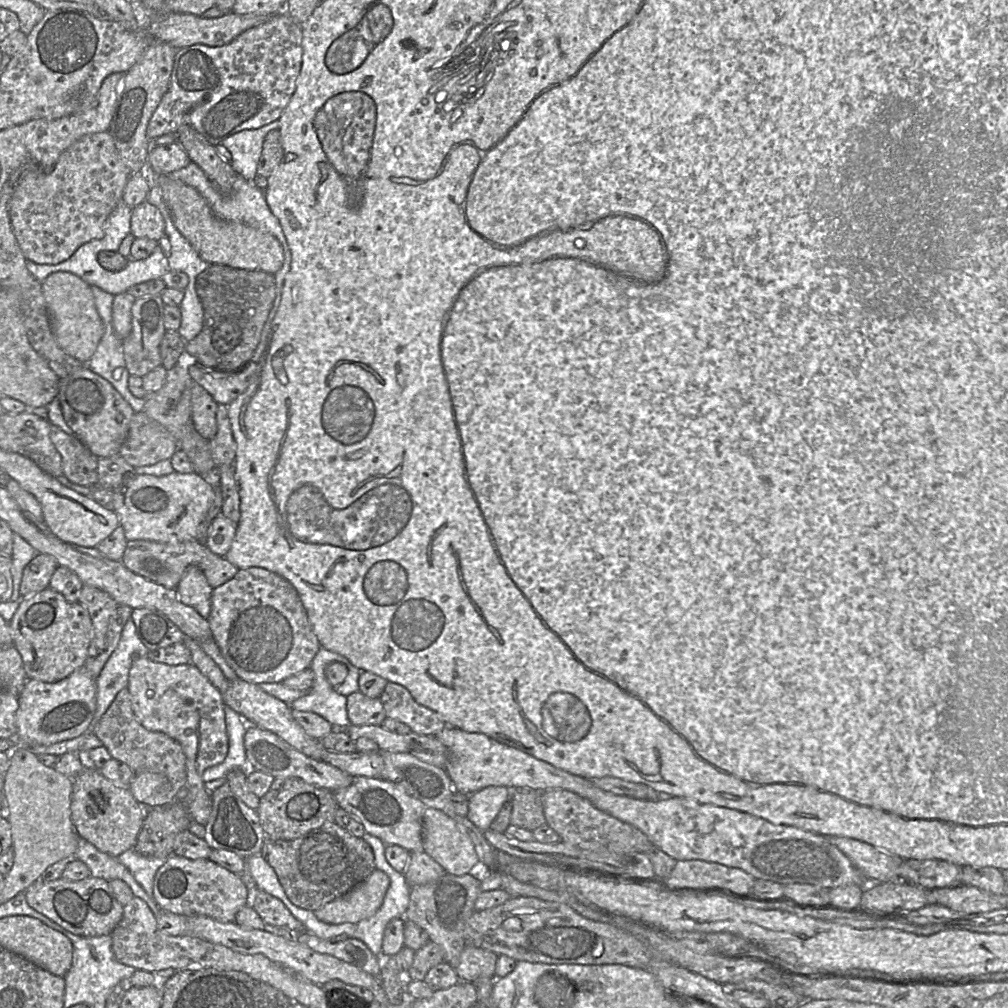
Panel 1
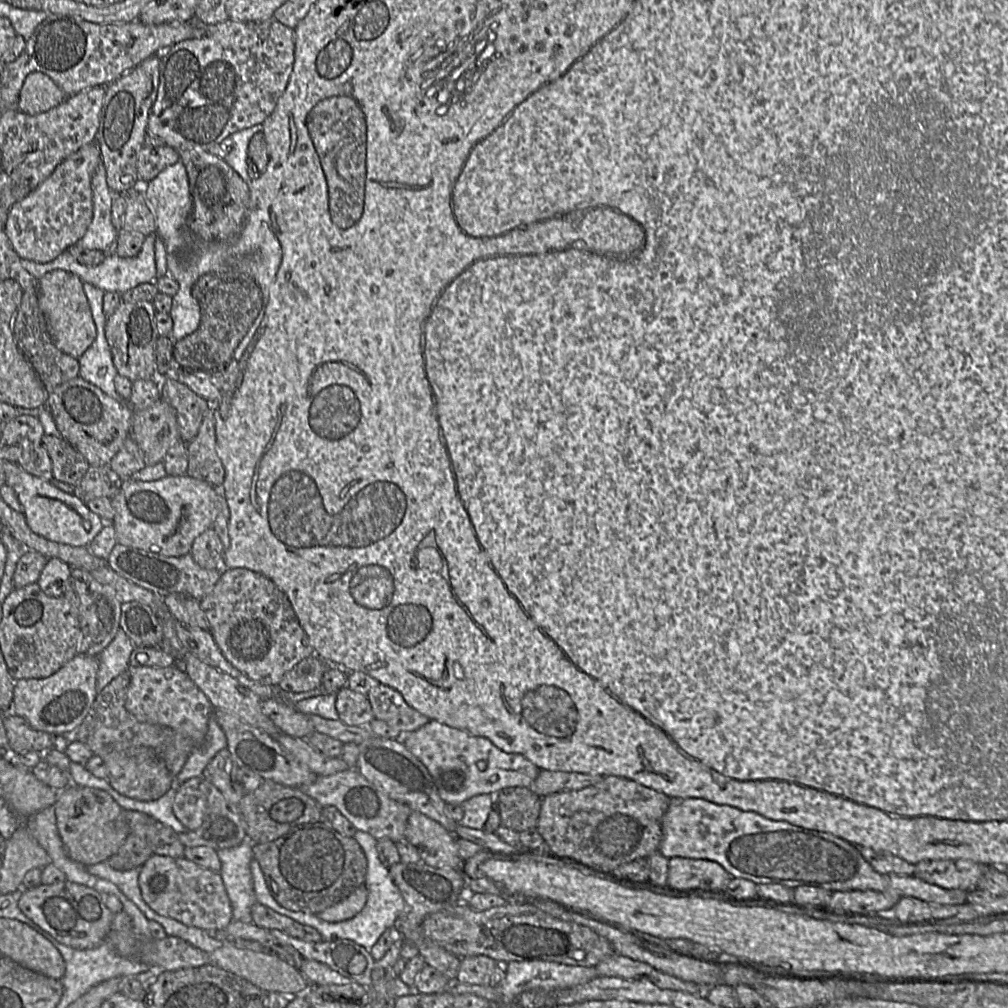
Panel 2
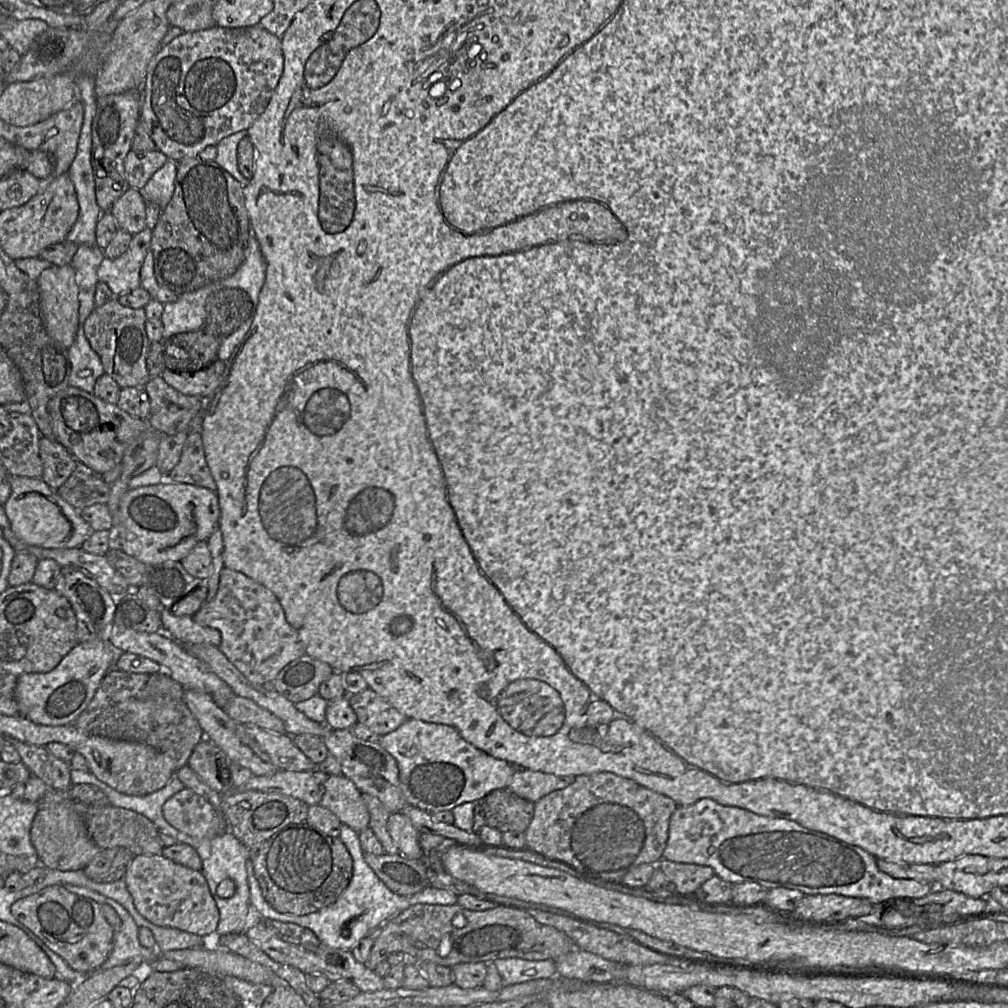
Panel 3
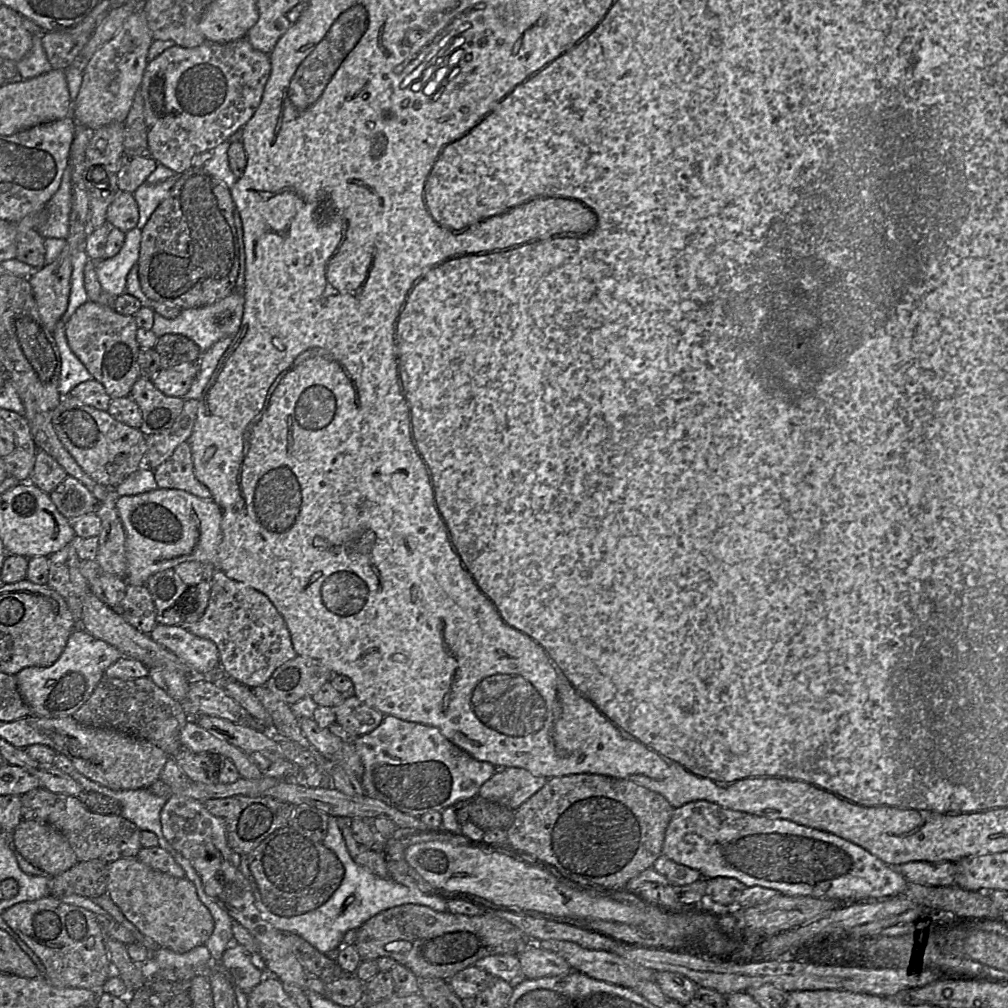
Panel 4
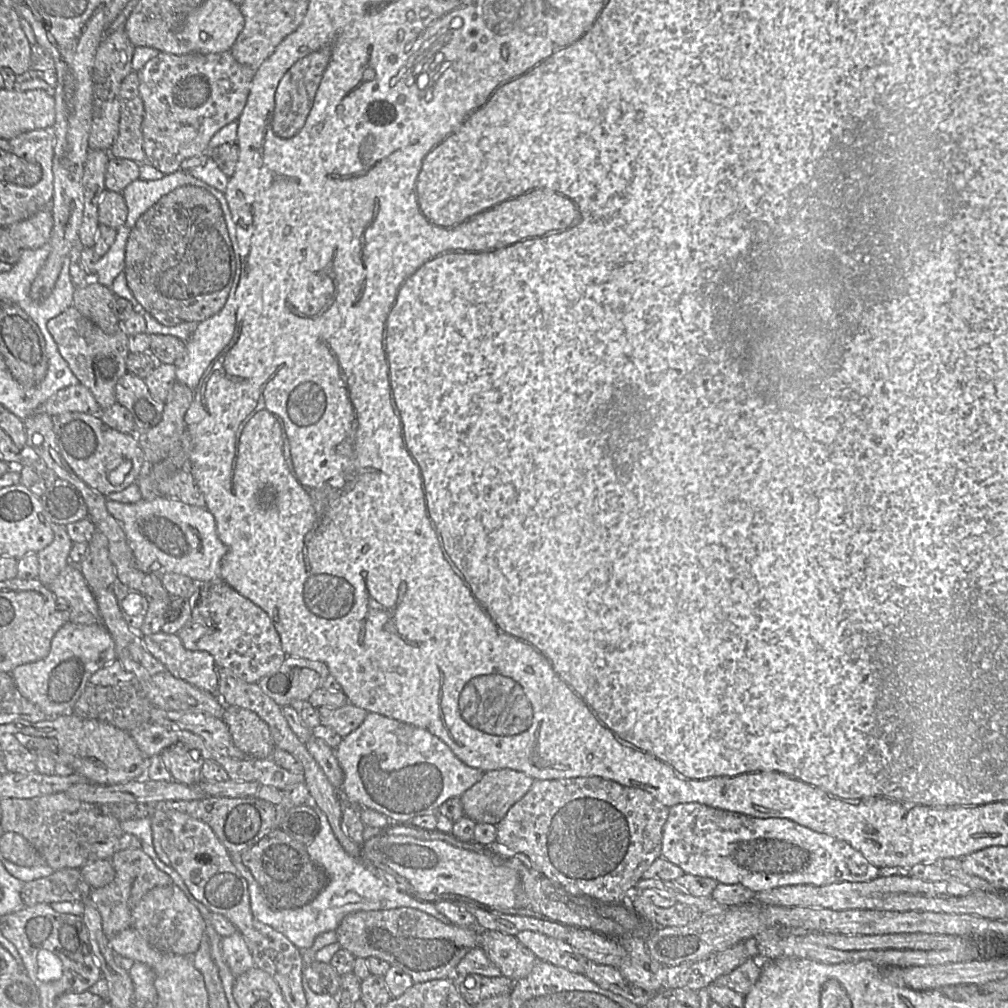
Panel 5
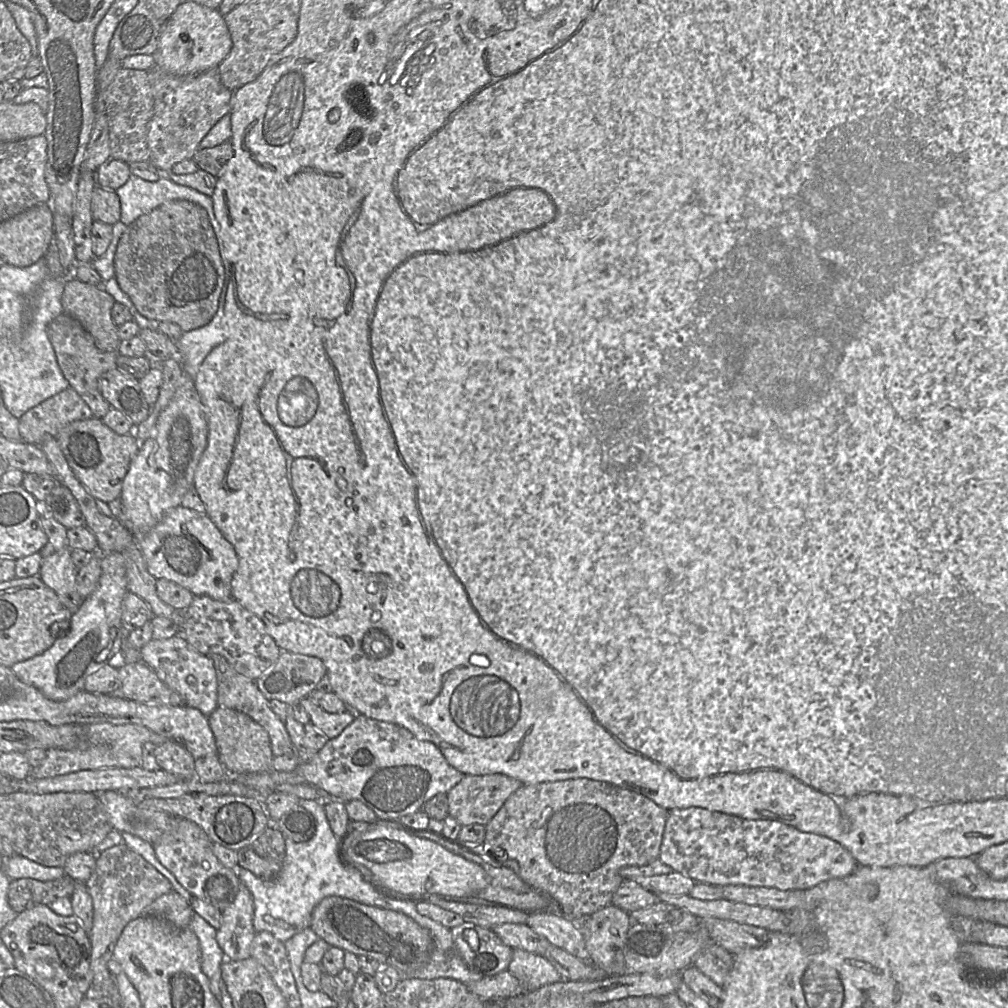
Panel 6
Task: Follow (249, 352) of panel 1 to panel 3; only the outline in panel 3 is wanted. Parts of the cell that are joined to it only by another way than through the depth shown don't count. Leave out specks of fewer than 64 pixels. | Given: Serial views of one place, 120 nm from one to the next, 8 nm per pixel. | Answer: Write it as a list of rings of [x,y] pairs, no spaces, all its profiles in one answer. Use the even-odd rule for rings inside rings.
[[[216,287],[215,292],[209,294],[207,302],[207,318],[205,324],[196,331],[174,334],[161,341],[163,360],[166,369],[181,372],[195,372],[201,370],[217,360],[221,342],[230,334],[237,331],[252,315],[255,316],[255,305],[245,291],[226,287]]]

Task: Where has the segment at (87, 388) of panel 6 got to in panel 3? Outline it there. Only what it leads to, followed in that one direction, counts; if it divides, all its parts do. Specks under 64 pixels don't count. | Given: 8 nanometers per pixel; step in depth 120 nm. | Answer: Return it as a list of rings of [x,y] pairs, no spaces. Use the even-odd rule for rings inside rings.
[[[112,298],[102,306],[95,306],[83,324],[85,337],[99,355],[105,374],[112,377],[121,389],[144,387],[151,378],[146,366],[150,346],[145,331],[146,321],[144,308],[124,307],[116,298]]]

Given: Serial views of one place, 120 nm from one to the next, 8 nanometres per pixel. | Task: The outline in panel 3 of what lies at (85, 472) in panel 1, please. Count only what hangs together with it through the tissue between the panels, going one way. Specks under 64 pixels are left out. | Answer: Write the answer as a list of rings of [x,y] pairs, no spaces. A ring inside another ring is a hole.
[[[41,437],[39,451],[43,463],[41,479],[53,490],[59,489],[79,467],[78,461],[55,439]]]

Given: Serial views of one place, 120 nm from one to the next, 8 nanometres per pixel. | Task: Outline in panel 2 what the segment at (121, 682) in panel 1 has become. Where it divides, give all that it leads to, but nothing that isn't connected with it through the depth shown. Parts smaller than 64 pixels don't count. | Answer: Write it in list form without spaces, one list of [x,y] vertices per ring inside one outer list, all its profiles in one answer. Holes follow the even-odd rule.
[[[120,629],[111,643],[97,656],[97,694],[111,680],[130,668],[129,660],[134,649],[130,638]]]

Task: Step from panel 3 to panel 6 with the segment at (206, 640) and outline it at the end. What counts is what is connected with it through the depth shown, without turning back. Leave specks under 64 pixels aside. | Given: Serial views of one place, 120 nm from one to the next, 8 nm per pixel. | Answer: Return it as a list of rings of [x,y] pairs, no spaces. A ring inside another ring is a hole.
[[[182,633],[168,639],[150,639],[140,649],[141,662],[149,666],[157,677],[181,697],[181,704],[196,708],[209,716],[217,704],[217,676],[212,659],[192,649]]]

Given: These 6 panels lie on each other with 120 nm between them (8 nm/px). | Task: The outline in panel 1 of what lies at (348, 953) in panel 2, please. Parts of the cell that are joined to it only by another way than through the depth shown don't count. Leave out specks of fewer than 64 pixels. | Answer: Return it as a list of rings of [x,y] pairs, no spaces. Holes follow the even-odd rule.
[[[294,930],[292,932],[297,934],[295,942],[305,944],[321,954],[334,956],[378,978],[380,973],[379,961],[364,942],[353,938],[332,942],[318,938],[308,932]]]

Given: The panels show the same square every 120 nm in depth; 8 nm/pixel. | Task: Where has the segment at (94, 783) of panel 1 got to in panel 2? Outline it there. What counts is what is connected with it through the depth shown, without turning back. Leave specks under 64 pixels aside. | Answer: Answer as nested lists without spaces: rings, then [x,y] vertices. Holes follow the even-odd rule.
[[[70,784],[58,793],[53,808],[57,830],[67,856],[84,866],[107,861],[129,835],[124,809],[106,791]]]

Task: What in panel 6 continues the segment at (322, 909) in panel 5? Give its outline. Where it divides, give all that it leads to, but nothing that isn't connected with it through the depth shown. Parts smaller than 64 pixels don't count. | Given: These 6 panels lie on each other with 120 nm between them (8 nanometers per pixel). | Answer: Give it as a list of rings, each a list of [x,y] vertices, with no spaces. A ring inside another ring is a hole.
[[[300,799],[297,805],[313,815],[316,823],[315,833],[306,842],[294,842],[285,838],[285,859],[278,875],[272,880],[263,880],[241,866],[235,867],[241,882],[249,889],[253,897],[253,923],[256,932],[270,932],[275,938],[285,942],[293,935],[310,927],[313,909],[328,896],[340,896],[369,906],[383,902],[386,904],[385,907],[393,909],[418,903],[411,902],[406,896],[389,896],[382,892],[379,885],[365,873],[365,870],[355,865],[345,852],[343,837],[336,837],[331,830],[323,802]]]

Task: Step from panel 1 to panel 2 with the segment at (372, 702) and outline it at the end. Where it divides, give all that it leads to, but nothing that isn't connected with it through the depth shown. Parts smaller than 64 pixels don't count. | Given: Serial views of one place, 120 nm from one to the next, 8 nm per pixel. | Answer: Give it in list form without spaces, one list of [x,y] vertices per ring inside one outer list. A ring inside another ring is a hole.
[[[347,687],[337,691],[336,710],[339,720],[348,726],[364,726],[373,719],[373,711],[367,695],[354,692]]]

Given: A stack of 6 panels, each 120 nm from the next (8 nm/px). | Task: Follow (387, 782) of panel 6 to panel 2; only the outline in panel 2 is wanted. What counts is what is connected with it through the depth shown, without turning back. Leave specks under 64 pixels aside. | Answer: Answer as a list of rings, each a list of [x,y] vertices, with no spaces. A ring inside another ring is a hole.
[[[430,720],[429,723],[415,731],[401,732],[401,735],[397,737],[397,741],[425,765],[433,779],[439,796],[448,804],[461,804],[479,794],[496,795],[507,787],[529,788],[541,771],[523,755],[506,753],[485,737],[473,736],[461,729],[433,720]]]

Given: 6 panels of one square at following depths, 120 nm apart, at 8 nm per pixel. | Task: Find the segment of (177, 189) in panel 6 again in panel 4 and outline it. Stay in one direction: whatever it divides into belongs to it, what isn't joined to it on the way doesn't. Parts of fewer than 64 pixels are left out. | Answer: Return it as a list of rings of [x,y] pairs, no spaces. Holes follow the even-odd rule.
[[[174,175],[156,184],[145,181],[133,192],[139,209],[139,220],[136,228],[142,229],[146,225],[155,209],[169,195],[178,177],[179,175]]]

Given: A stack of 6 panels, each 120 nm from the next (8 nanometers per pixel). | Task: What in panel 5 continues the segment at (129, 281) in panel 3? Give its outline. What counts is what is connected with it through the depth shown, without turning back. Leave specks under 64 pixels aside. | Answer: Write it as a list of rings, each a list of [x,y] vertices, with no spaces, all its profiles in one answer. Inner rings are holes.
[[[121,226],[109,251],[100,257],[96,264],[94,280],[103,286],[111,287],[114,279],[125,268],[125,250],[131,228]]]

